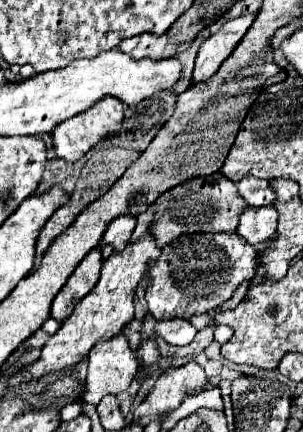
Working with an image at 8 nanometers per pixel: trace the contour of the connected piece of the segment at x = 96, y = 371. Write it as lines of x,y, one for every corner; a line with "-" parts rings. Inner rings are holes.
123,331
107,341
97,341
89,351
87,361
89,367
83,401
93,405
97,405
101,397
109,393
117,395
125,391
137,373
137,361
133,359

